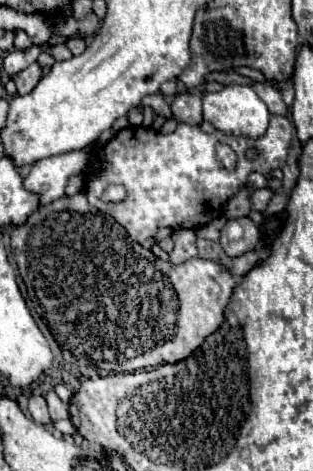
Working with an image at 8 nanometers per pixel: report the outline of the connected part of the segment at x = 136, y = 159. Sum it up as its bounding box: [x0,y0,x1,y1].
[85,115,291,243]

